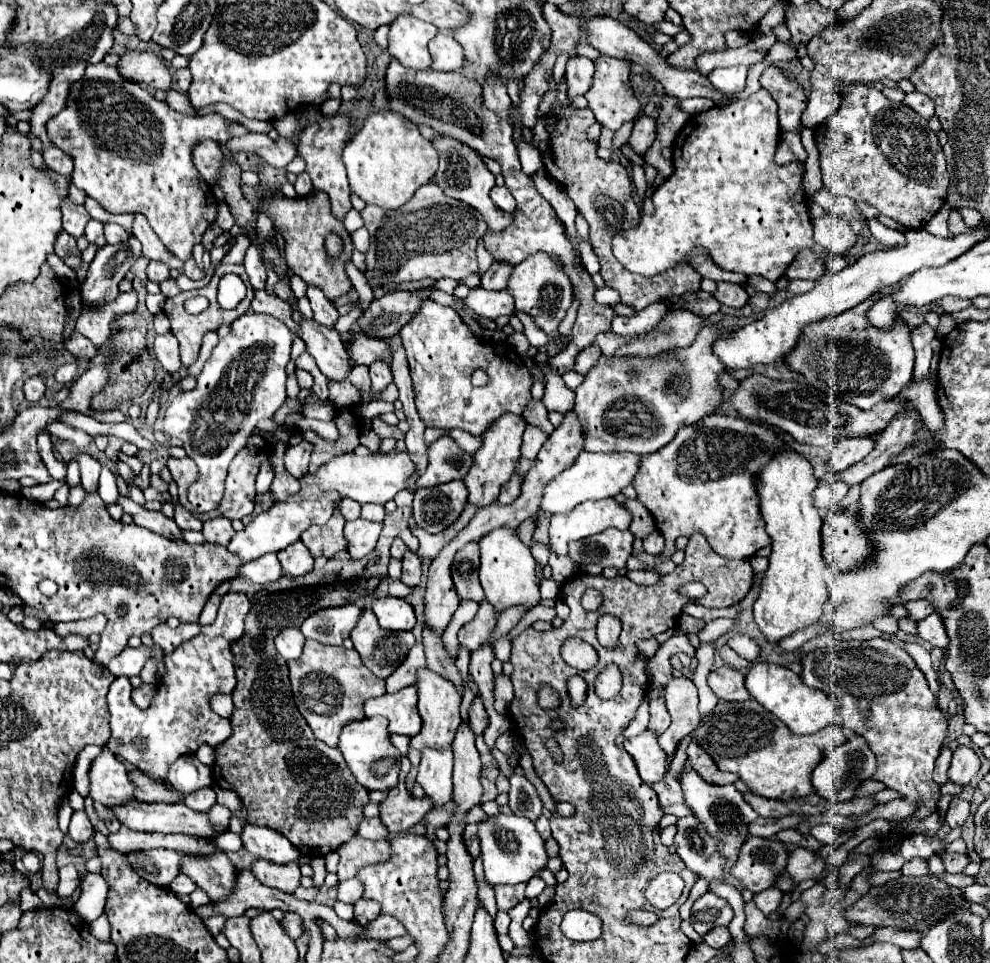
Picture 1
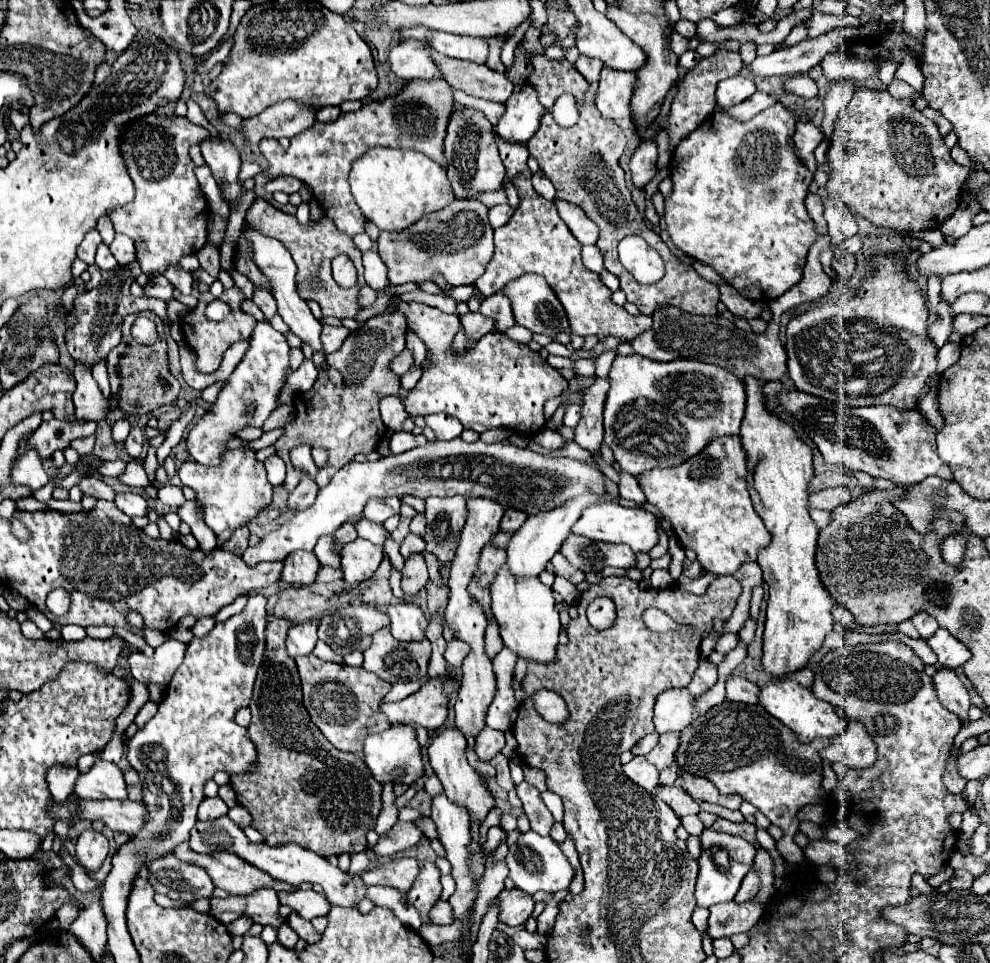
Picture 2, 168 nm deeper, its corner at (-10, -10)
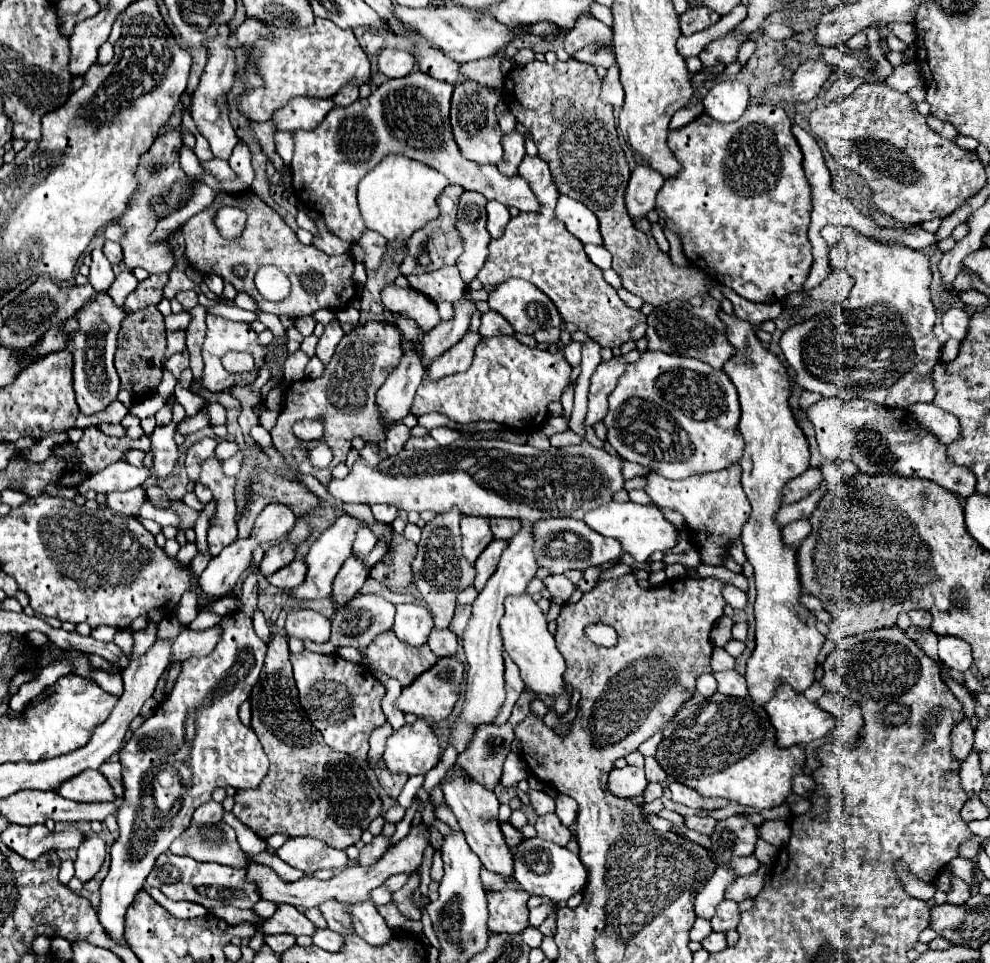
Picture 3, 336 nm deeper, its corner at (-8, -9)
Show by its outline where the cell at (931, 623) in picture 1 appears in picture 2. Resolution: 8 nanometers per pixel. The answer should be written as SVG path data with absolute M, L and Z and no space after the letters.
M937 629L935 635L927 639L927 643L937 653L939 667L957 669L957 667L963 667L971 659L971 651L959 639L949 635L949 631Z

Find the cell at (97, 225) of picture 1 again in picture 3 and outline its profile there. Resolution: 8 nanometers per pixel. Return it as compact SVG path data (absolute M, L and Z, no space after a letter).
M95 248L91 252L91 272L89 272L89 284L99 292L99 290L107 290L111 286L111 282L115 280L115 274L113 274L113 268L109 264L109 260L105 258L103 250L101 248Z

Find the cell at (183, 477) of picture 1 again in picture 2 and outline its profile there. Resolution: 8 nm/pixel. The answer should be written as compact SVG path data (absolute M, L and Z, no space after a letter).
M249 449L225 451L221 463L215 467L201 465L197 461L185 461L177 471L183 485L191 487L197 493L197 501L205 505L205 523L217 535L217 545L221 547L237 527L247 525L261 509L269 507L273 487L267 481L263 463L255 459L255 453Z

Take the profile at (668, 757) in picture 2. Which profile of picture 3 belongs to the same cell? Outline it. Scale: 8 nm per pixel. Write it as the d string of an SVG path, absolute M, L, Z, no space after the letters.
M647 756L645 758L645 774L647 774L647 780L649 782L667 784L667 774L665 774L665 770L661 770L659 762L653 756Z

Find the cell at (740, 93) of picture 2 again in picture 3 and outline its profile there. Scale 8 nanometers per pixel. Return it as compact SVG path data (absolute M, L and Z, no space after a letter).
M721 80L703 98L705 114L719 122L735 122L749 106L749 88L741 80Z

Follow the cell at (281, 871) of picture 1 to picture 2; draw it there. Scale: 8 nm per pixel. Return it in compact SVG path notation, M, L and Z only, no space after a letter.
M295 891L295 893L283 893L279 895L281 905L293 907L303 919L313 919L313 917L327 917L331 903L325 899L325 895L315 893L315 891Z

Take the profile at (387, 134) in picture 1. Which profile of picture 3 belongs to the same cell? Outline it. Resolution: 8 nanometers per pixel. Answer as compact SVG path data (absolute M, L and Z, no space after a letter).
M389 154L373 170L369 170L369 174L365 174L357 186L357 200L363 222L369 230L379 232L387 240L395 240L401 234L403 242L415 230L439 216L435 200L445 190L445 186L449 186L449 180L431 166L425 166L423 162L403 154Z

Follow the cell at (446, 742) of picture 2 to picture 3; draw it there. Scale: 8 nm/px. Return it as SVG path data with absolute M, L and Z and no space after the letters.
M451 766L447 770L445 778L441 780L441 790L443 790L447 806L453 810L453 814L467 838L469 848L479 856L483 866L487 870L493 870L493 872L499 872L505 876L513 876L513 856L499 830L499 820L497 820L499 800L497 800L495 792L485 790L485 786L481 786L479 782L473 782L473 778L469 778L457 766Z

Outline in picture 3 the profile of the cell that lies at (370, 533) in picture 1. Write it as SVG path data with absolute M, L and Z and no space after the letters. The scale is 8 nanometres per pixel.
M351 554L343 562L339 574L335 576L335 582L333 582L335 602L337 604L349 602L359 592L363 582L369 578L369 572L371 572L371 566L367 566L363 558L359 558L357 554Z

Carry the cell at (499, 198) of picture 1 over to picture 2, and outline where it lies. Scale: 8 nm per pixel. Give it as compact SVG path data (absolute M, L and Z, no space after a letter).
M509 203L495 205L495 207L489 209L489 223L491 223L493 229L497 229L497 227L505 225L511 219L511 215L513 215L513 207Z

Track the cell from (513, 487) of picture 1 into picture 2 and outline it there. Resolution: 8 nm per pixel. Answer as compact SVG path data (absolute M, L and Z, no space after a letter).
M507 509L501 523L499 523L499 529L503 533L515 533L523 523L525 523L527 515L523 511L515 511L515 509Z

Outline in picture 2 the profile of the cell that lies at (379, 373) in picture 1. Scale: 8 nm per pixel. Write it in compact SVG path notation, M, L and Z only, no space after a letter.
M387 397L383 399L381 403L381 417L383 417L383 423L387 425L389 431L397 433L403 429L403 423L407 419L407 413L403 411L403 403L399 397Z

